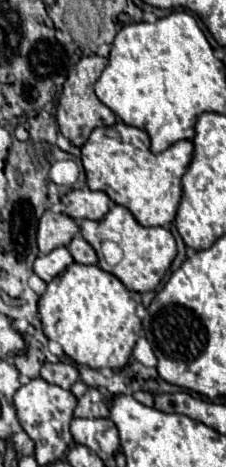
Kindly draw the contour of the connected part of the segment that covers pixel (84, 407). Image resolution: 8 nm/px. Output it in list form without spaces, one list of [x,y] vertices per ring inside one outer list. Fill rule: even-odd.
[[[88,388],[88,392],[78,400],[74,414],[78,418],[108,418],[112,394],[104,394],[98,388]],[[106,400],[106,402],[104,402]]]

